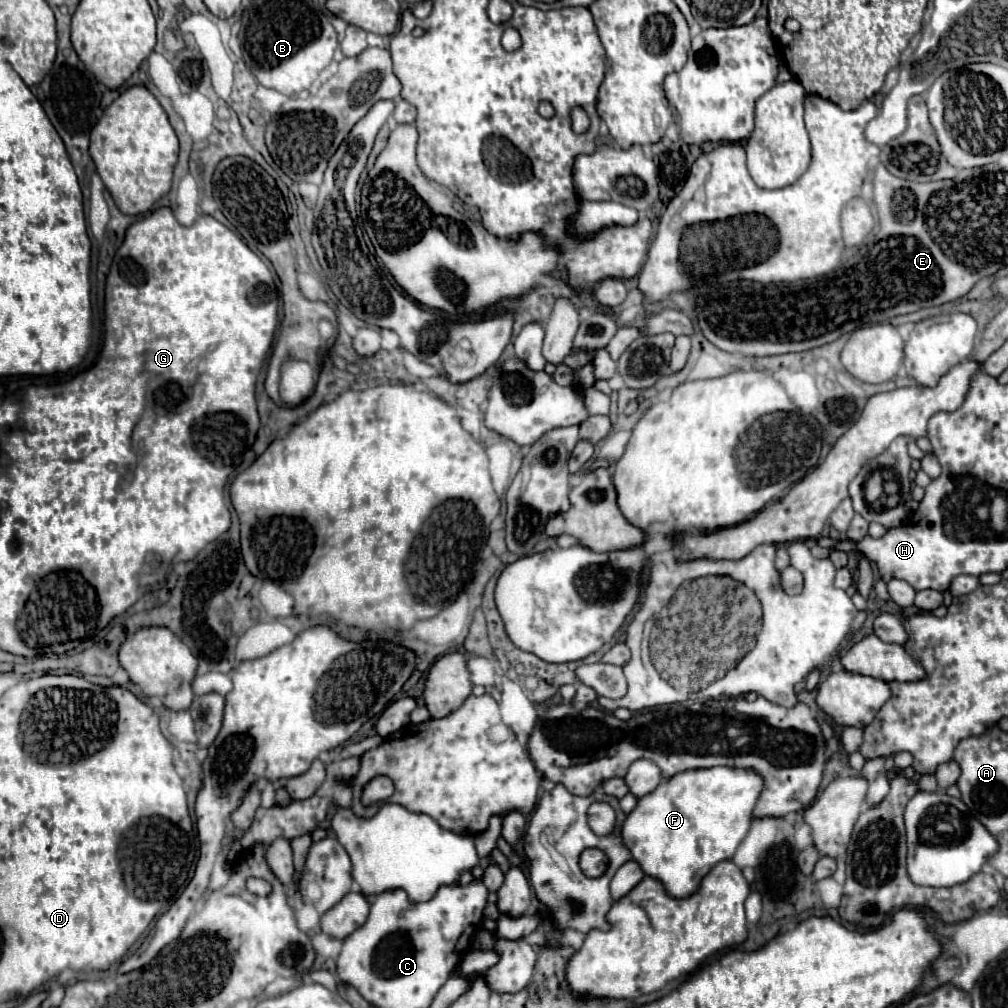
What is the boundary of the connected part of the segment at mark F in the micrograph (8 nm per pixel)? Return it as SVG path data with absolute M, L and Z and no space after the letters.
M712 766L680 772L668 780L664 780L654 792L642 796L638 806L626 816L622 826L624 844L628 844L632 858L644 868L644 874L656 876L664 880L670 896L692 896L702 878L722 860L730 860L744 840L746 832L754 822L754 806L764 790L764 778L752 768L728 768L728 766Z

